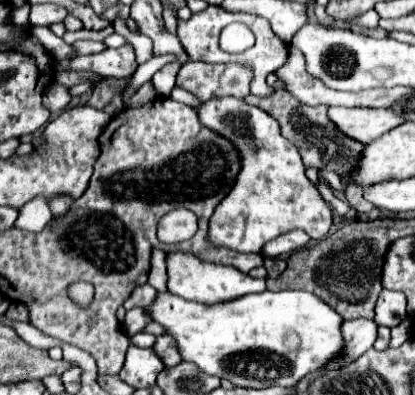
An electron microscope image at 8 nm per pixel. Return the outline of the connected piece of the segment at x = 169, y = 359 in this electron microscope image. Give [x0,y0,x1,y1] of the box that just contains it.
[152,334,182,368]

